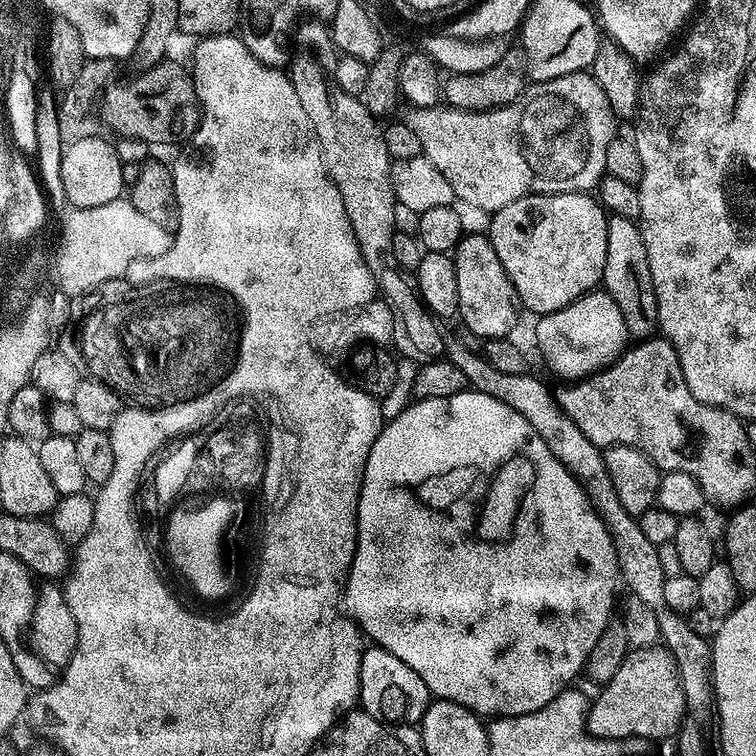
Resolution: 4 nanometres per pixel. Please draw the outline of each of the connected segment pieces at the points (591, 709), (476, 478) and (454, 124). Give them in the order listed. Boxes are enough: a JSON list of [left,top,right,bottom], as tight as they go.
[[586,648,686,742],[342,390,621,718],[406,72,618,214]]

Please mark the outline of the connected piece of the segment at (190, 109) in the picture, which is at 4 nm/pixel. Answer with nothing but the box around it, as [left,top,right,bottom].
[98,58,200,146]

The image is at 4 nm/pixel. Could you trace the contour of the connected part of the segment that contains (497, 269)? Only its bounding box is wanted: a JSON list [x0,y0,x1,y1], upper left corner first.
[454,235,518,340]

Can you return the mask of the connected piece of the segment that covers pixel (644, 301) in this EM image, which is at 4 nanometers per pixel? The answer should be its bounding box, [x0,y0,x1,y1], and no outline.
[602,215,658,337]

